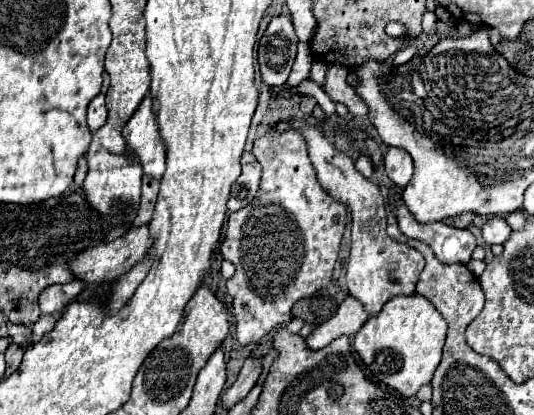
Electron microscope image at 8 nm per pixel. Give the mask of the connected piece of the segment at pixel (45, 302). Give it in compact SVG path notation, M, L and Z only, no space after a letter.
M75 278L75 282L69 282L69 284L49 286L47 290L43 290L43 294L39 294L41 314L63 312L65 306L69 302L73 302L83 290L85 290L85 282L83 280L77 280L77 278Z

